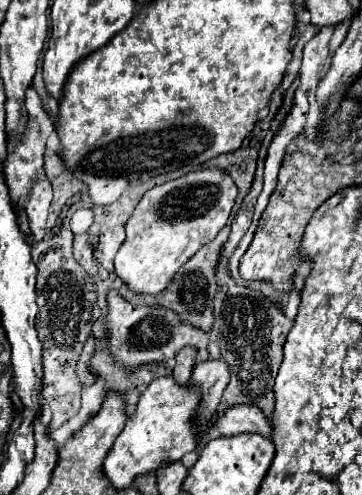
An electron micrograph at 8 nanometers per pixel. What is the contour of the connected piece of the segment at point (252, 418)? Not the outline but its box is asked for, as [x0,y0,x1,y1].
[214,405,270,437]

